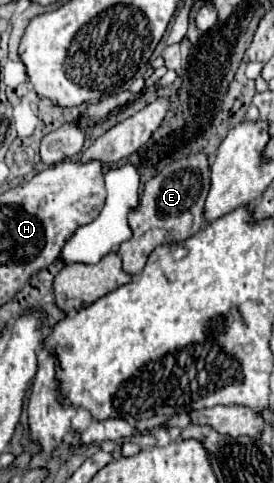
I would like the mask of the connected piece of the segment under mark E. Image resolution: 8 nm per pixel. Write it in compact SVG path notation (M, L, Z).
M195 153L181 161L175 161L175 163L167 165L161 173L157 173L151 181L147 181L137 209L129 213L129 227L133 231L133 237L129 241L121 243L121 247L117 251L117 255L123 261L123 271L135 277L143 271L147 257L155 247L165 245L165 243L181 243L181 241L189 239L191 235L195 235L203 227L203 205L205 205L207 193L209 193L209 159L203 153Z

